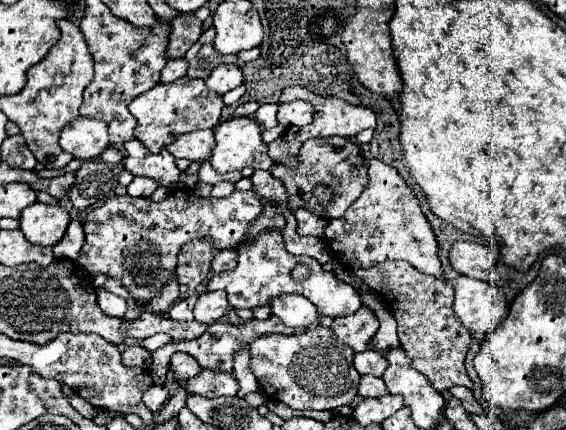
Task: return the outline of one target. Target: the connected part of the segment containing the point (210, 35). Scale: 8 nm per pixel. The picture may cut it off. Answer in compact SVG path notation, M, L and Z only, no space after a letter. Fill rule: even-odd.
M208 27L208 29L204 29L200 39L186 53L184 59L188 61L188 77L206 79L216 65L220 65L220 63L238 63L236 55L216 53L214 45L212 45L212 39L214 39L214 27Z

